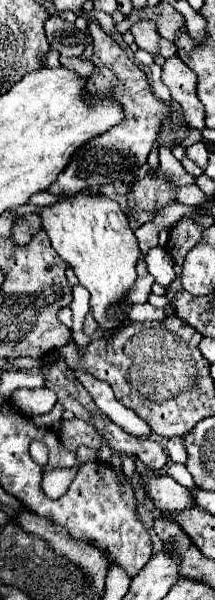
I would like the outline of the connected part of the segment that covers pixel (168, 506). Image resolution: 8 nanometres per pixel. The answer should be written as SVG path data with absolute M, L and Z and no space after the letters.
M149 476L145 478L145 488L153 504L163 512L183 512L195 506L193 490L177 484L171 476Z

